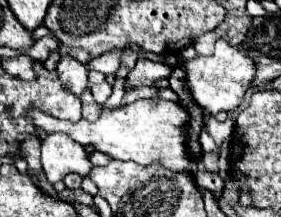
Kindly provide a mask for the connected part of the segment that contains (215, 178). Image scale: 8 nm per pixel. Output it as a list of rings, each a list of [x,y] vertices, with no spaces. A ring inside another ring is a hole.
[[[141,99],[135,101],[131,105],[125,107],[117,107],[113,111],[103,111],[101,117],[93,123],[81,119],[77,123],[71,121],[61,121],[55,119],[47,113],[41,113],[39,109],[33,109],[31,119],[35,123],[35,127],[39,127],[45,133],[67,133],[73,141],[81,143],[83,147],[91,145],[97,151],[119,159],[119,161],[135,161],[143,167],[147,165],[163,165],[165,169],[177,171],[177,173],[187,173],[193,177],[193,183],[209,193],[213,193],[215,199],[221,199],[223,195],[223,179],[221,175],[215,171],[207,171],[207,167],[199,161],[195,161],[193,157],[187,157],[187,111],[181,109],[181,105],[175,105],[171,101],[159,101],[155,103],[153,99]]]

